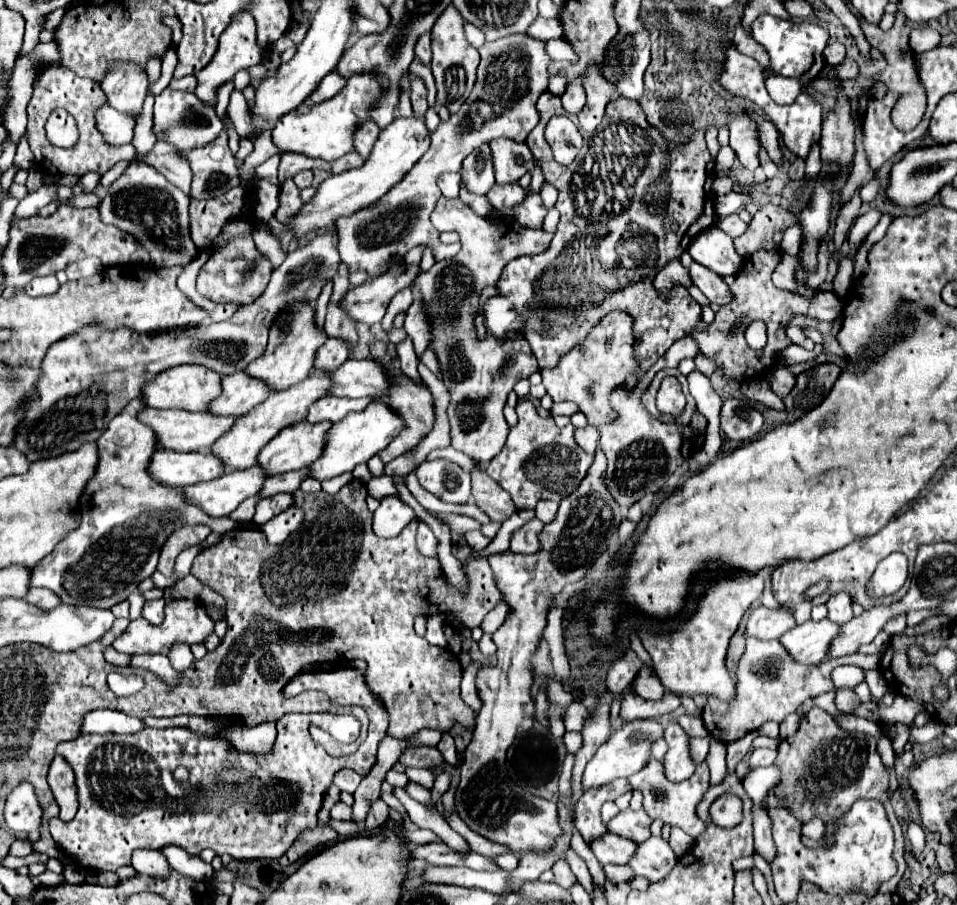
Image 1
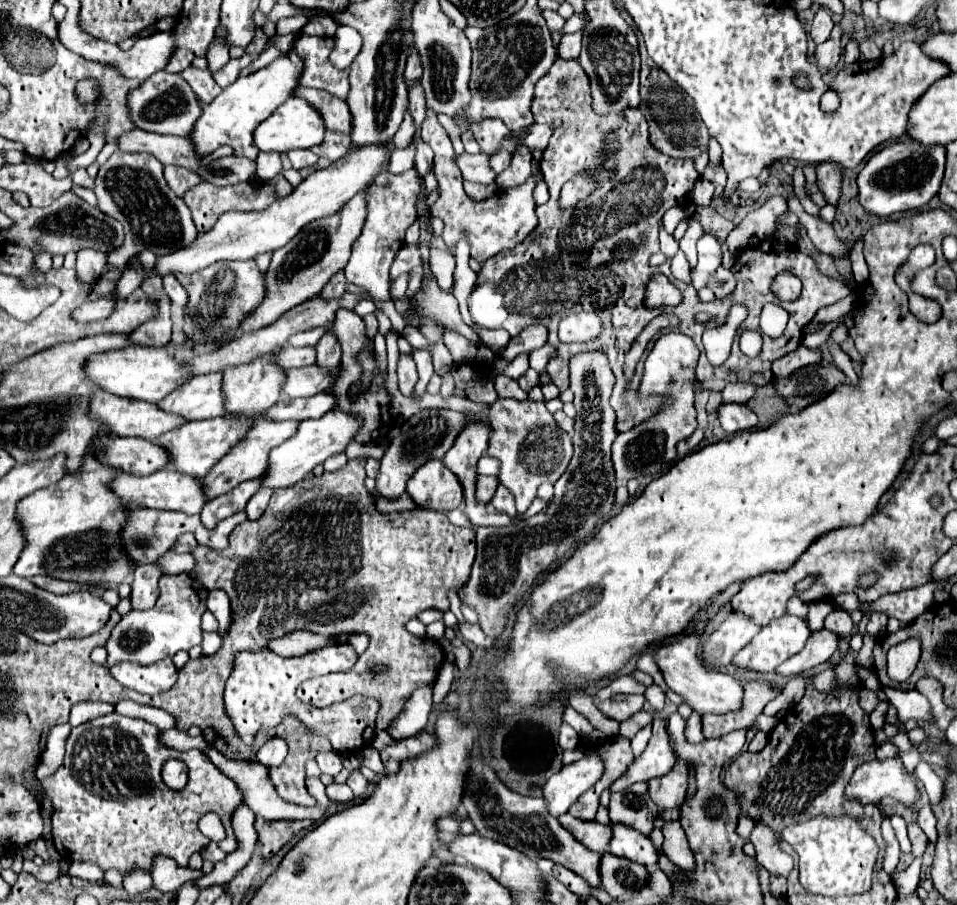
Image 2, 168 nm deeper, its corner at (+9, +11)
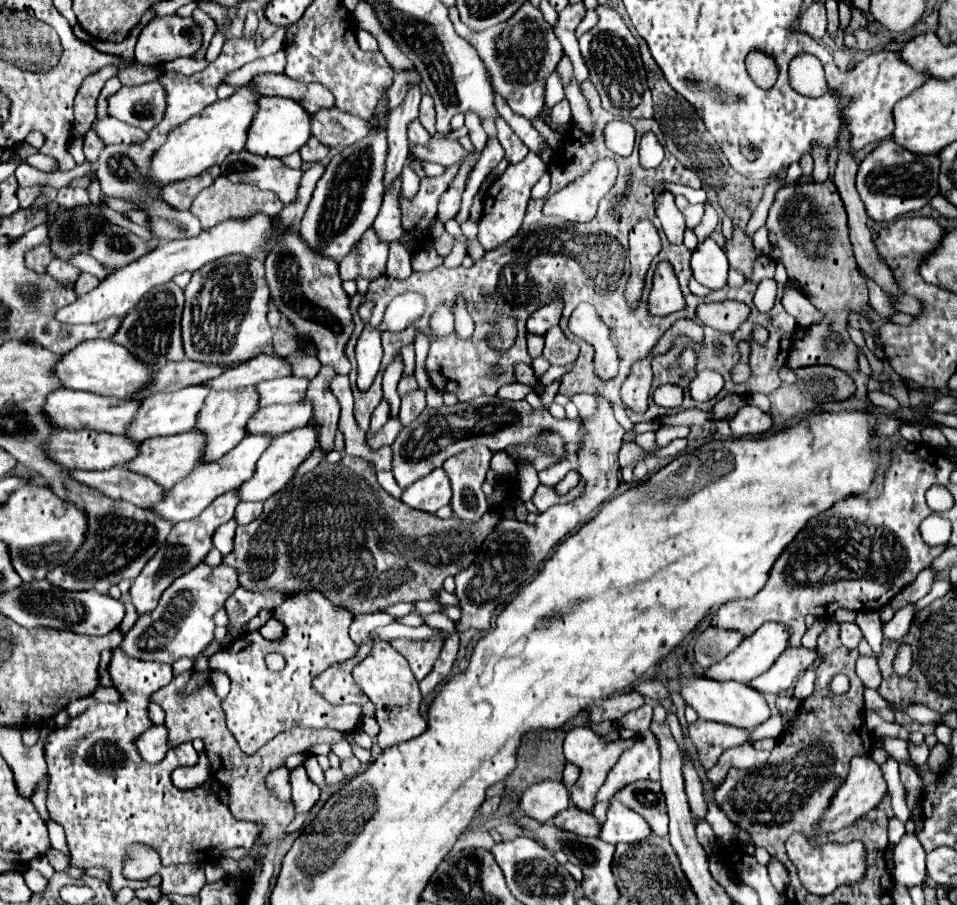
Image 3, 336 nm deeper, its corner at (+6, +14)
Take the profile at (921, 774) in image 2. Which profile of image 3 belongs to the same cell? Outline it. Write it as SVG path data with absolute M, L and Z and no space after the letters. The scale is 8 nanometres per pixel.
M858 613L856 625L862 629L866 641L870 643L874 657L882 655L882 621L878 613Z

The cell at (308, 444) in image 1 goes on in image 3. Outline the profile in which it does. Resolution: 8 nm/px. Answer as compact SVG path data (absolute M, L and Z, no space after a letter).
M248 433L234 449L230 449L230 453L226 453L224 457L216 459L216 461L204 461L200 463L184 481L176 483L170 491L168 497L160 503L156 503L152 509L156 513L160 513L160 517L178 523L178 521L186 521L186 519L194 519L198 517L216 497L220 497L226 491L232 491L236 487L240 487L244 481L248 481L248 477L252 477L252 473L256 471L256 459L260 459L260 453L264 453L264 449L270 445L272 437L268 435L260 435L260 433Z

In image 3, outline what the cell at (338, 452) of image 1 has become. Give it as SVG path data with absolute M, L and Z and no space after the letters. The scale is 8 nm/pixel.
M306 425L306 427L298 427L294 431L288 431L280 437L274 437L270 447L262 453L262 457L256 463L256 473L252 479L244 481L238 489L240 499L242 501L266 501L268 497L272 497L274 493L278 493L280 489L284 489L292 477L296 475L298 467L304 463L304 459L318 447L318 427L316 425Z

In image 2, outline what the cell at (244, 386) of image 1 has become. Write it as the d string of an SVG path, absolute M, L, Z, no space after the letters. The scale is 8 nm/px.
M221 372L195 376L189 380L189 384L185 384L185 388L177 388L177 392L165 396L165 400L161 400L157 406L165 408L165 412L177 412L177 416L185 416L187 422L225 414Z

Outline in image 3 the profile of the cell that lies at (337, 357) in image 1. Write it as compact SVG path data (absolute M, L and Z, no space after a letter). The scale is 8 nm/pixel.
M270 353L270 355L258 355L246 363L236 365L234 369L230 369L228 373L222 373L220 377L208 381L208 385L212 389L240 389L240 387L248 387L248 385L258 385L264 379L272 379L272 377L286 377L292 373L292 365L288 363L286 357L278 355L278 353Z

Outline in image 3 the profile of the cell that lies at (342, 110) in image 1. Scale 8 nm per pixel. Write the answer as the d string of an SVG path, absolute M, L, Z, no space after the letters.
M260 97L258 105L260 105L260 109L248 129L246 151L252 151L256 155L284 157L284 155L298 151L312 137L310 115L296 101L284 99L284 97Z

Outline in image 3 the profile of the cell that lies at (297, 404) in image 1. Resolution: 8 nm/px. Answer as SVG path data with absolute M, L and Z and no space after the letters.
M186 431L178 435L166 435L166 437L150 437L142 441L140 457L136 457L136 461L132 461L132 465L126 465L126 467L130 467L136 473L144 473L152 477L156 483L164 485L166 489L172 489L198 465L198 461L204 457L204 447L206 447L206 437L200 431L198 433Z

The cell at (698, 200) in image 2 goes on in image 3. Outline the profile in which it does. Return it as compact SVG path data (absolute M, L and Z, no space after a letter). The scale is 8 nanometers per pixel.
M664 182L662 187L665 191L671 192L673 195L683 195L691 203L704 203L706 201L706 192L703 188L693 189L689 186Z

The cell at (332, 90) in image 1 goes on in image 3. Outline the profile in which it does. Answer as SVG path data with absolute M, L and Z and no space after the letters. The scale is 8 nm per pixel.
M358 29L356 31L356 41L358 41L360 49L368 49L368 51L376 51L378 49L376 39L368 31L364 31L364 29Z

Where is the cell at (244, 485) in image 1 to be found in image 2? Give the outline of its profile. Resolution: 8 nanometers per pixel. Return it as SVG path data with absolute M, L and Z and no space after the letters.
M163 468L149 476L133 476L133 474L117 474L109 484L111 490L123 498L131 506L145 506L145 508L161 508L161 510L179 510L185 514L199 514L205 506L205 496L197 478L183 476L173 468Z

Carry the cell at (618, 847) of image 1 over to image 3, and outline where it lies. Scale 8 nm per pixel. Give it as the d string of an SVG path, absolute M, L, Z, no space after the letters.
M574 805L560 811L554 819L554 825L558 825L560 829L566 829L566 831L572 831L576 835L584 835L584 837L598 837L600 829L602 829L600 821L592 813L584 813L580 809L576 809Z

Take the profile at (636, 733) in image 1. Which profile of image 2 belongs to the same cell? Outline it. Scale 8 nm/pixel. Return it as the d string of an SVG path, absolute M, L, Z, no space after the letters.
M583 756L579 762L563 766L561 772L553 774L543 788L543 798L547 802L549 814L553 814L555 818L567 814L569 806L599 780L601 772L601 758Z

